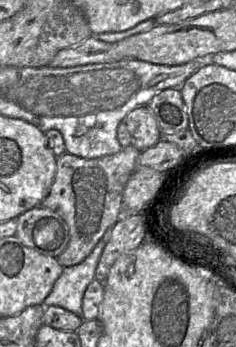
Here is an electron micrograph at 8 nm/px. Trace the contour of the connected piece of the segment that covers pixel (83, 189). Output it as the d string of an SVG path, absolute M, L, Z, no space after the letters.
M129 145L115 154L94 159L81 158L67 152L57 157L54 181L40 206L58 213L68 225L68 244L57 257L62 267L81 263L92 252L107 229L122 217L123 190L131 174L138 167L140 153Z

